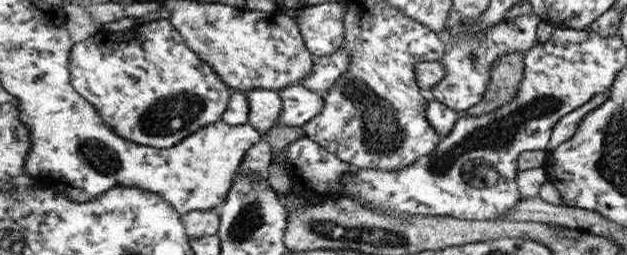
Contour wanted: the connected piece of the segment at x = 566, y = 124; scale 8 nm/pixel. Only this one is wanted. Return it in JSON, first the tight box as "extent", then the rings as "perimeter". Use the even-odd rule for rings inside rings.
{"extent":[546,93,607,151],"perimeter":[[[597,93],[587,101],[586,105],[581,105],[570,111],[561,117],[552,128],[552,135],[546,151],[552,150],[555,147],[558,147],[563,141],[568,141],[576,131],[577,125],[580,123],[580,120],[583,120],[585,115],[592,110],[592,107],[604,103],[607,100],[607,93]]]}

